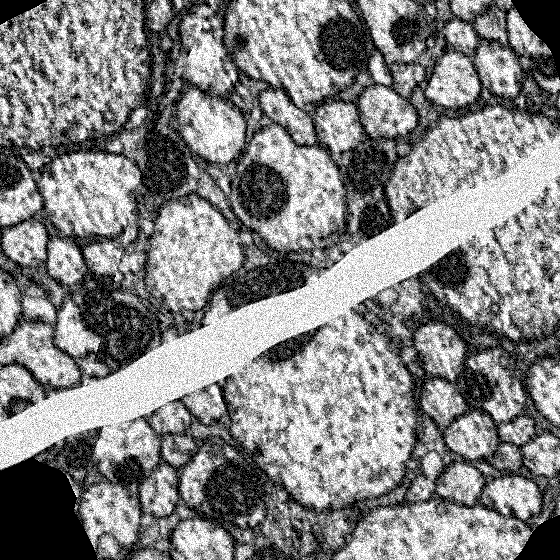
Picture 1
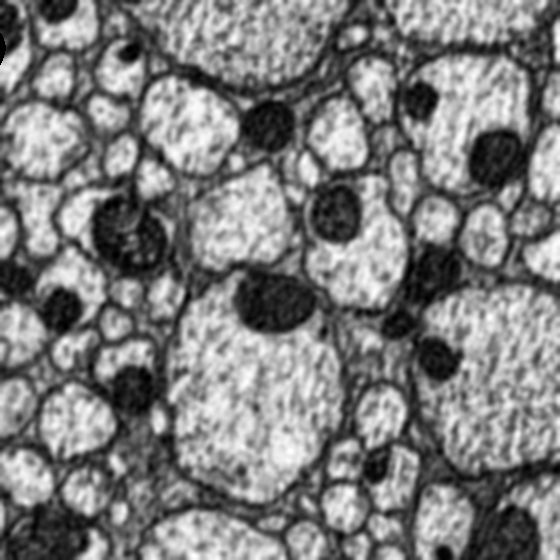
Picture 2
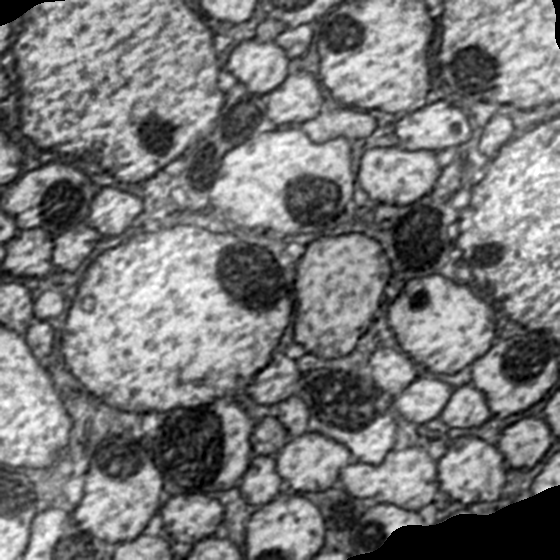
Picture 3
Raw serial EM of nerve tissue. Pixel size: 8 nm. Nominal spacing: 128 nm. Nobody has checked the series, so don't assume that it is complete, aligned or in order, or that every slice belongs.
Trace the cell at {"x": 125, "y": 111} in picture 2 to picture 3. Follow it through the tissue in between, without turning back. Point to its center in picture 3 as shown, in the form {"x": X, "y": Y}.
{"x": 467, "y": 407}

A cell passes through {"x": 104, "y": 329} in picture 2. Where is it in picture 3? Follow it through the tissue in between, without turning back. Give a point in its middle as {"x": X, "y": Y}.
{"x": 269, "y": 435}

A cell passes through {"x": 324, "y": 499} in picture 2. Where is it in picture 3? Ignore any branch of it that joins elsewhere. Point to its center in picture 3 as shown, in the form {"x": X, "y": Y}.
{"x": 28, "y": 255}

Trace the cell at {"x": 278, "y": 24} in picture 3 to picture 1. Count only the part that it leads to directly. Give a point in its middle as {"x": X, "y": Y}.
{"x": 407, "y": 77}

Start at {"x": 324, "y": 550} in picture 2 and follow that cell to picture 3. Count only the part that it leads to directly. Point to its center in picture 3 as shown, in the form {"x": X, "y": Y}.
{"x": 10, "y": 305}

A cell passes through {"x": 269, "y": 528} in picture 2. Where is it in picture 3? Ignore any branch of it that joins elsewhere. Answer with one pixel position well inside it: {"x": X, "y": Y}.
{"x": 39, "y": 336}

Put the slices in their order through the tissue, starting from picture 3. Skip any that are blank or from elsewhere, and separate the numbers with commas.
3, 1, 2

